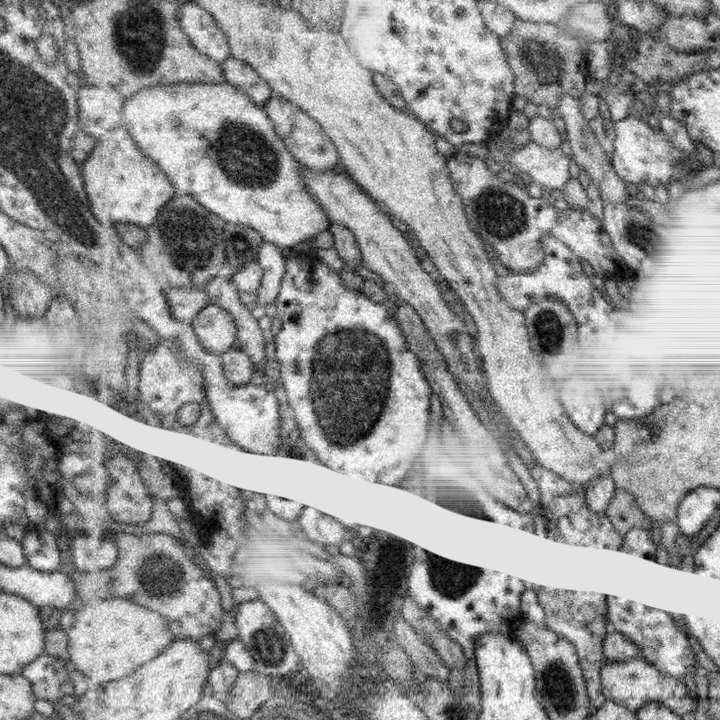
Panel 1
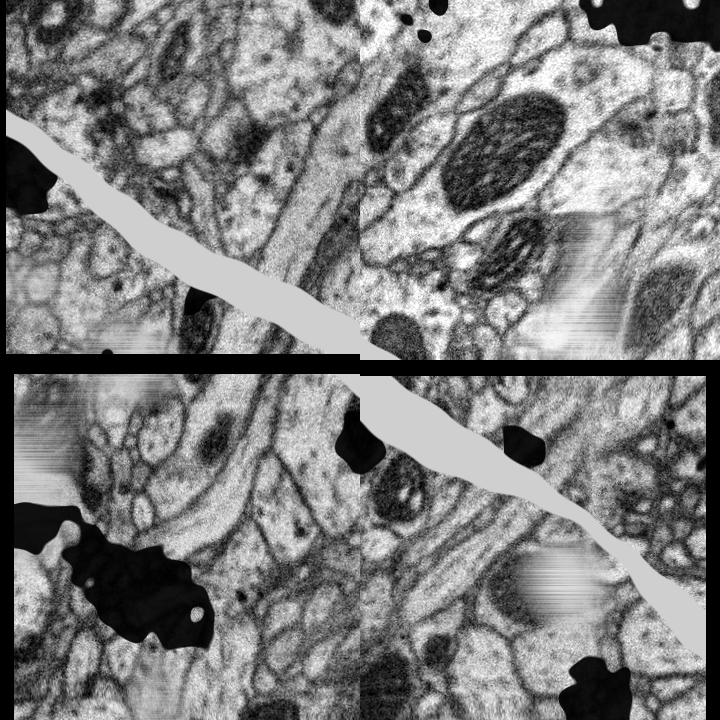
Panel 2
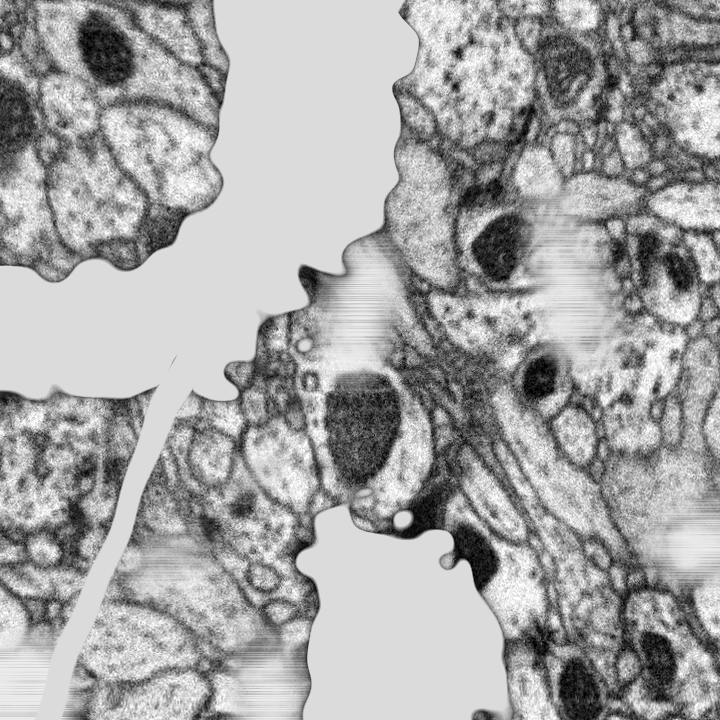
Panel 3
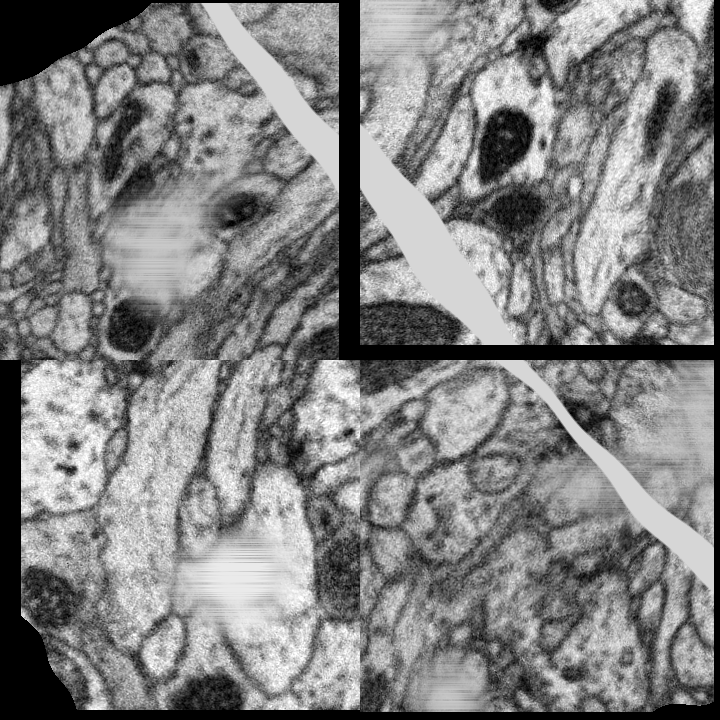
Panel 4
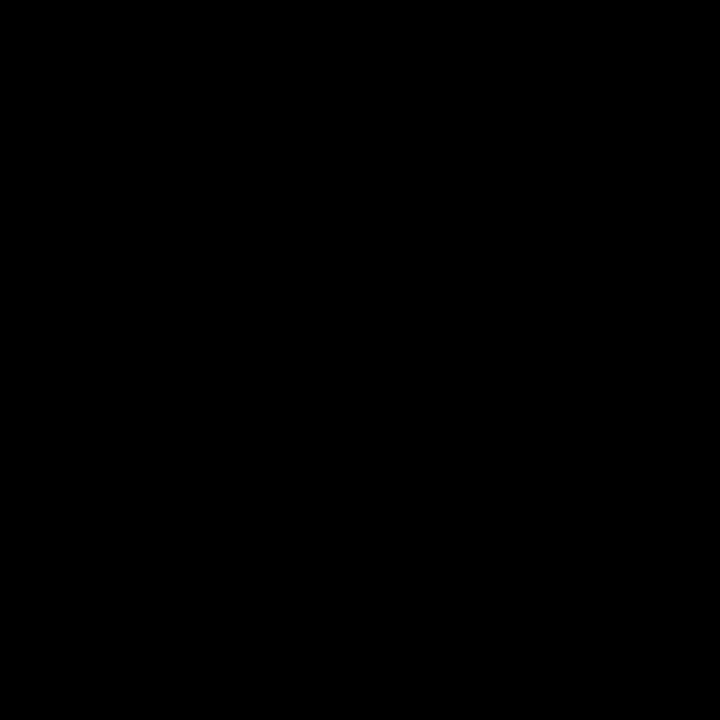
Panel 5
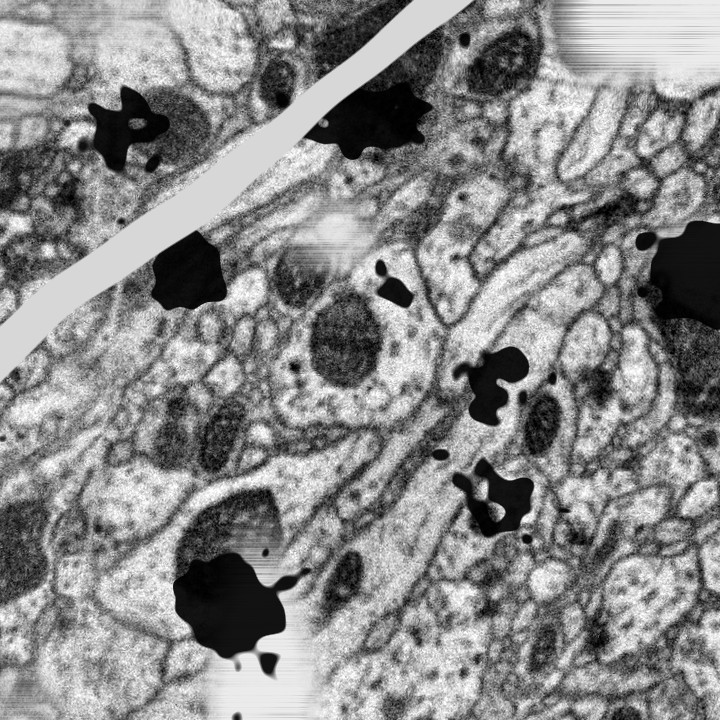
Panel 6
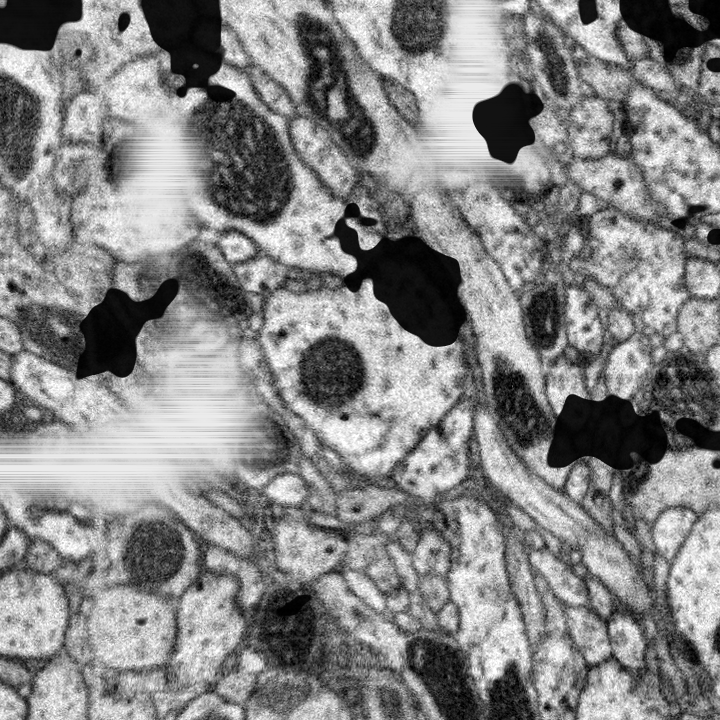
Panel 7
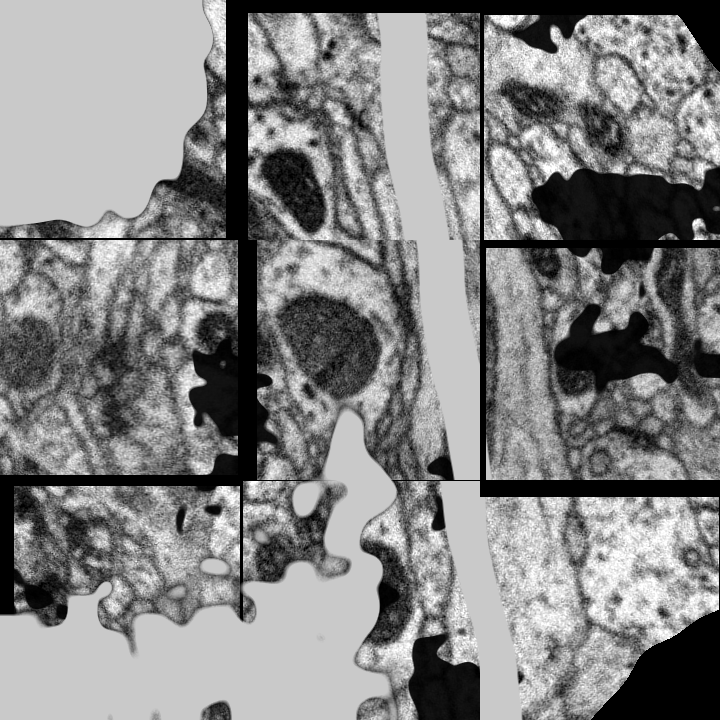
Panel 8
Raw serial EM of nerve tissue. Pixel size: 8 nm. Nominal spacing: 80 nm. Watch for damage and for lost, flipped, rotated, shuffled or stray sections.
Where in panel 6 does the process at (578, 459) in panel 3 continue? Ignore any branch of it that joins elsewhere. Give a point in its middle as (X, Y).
(590, 338)

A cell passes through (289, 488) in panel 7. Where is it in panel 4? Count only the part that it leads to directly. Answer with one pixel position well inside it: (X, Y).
(522, 289)

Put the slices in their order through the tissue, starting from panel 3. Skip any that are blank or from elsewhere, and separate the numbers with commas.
3, 4, 1, 8, 6, 2, 7

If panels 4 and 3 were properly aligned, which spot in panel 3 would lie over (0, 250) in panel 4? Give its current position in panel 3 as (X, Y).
(636, 121)

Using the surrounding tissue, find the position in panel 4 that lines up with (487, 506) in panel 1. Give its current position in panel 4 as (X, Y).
(482, 136)

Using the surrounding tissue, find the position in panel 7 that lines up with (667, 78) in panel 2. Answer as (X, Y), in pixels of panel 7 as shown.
(94, 101)

